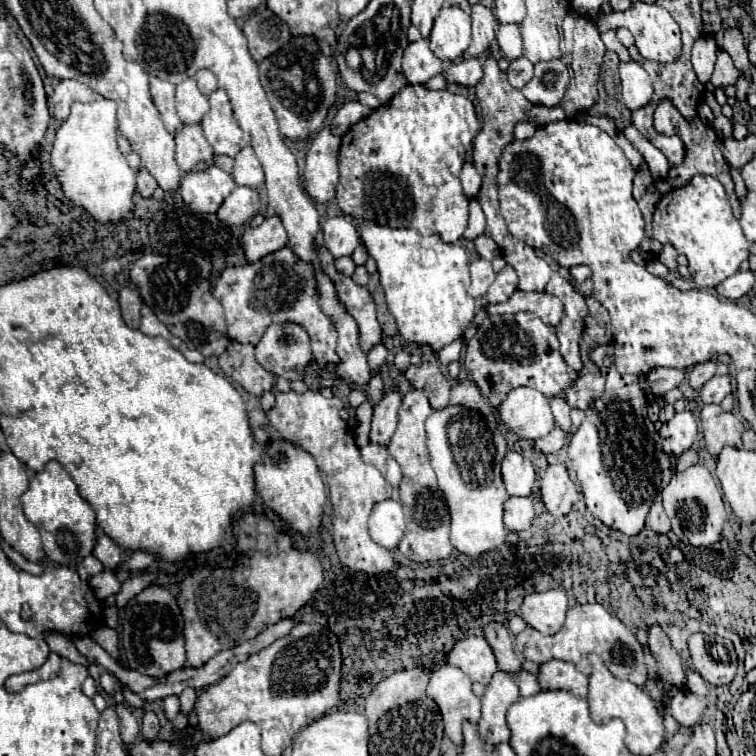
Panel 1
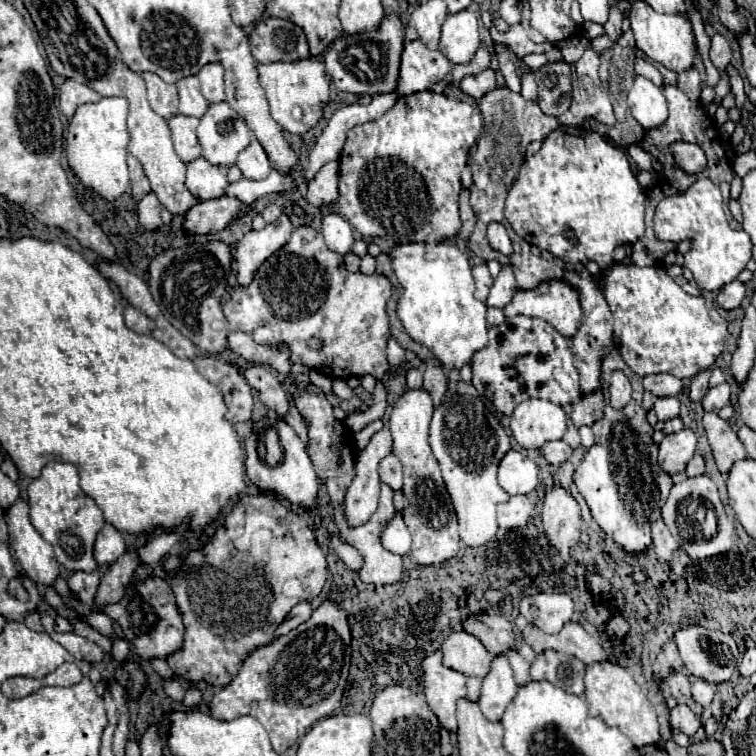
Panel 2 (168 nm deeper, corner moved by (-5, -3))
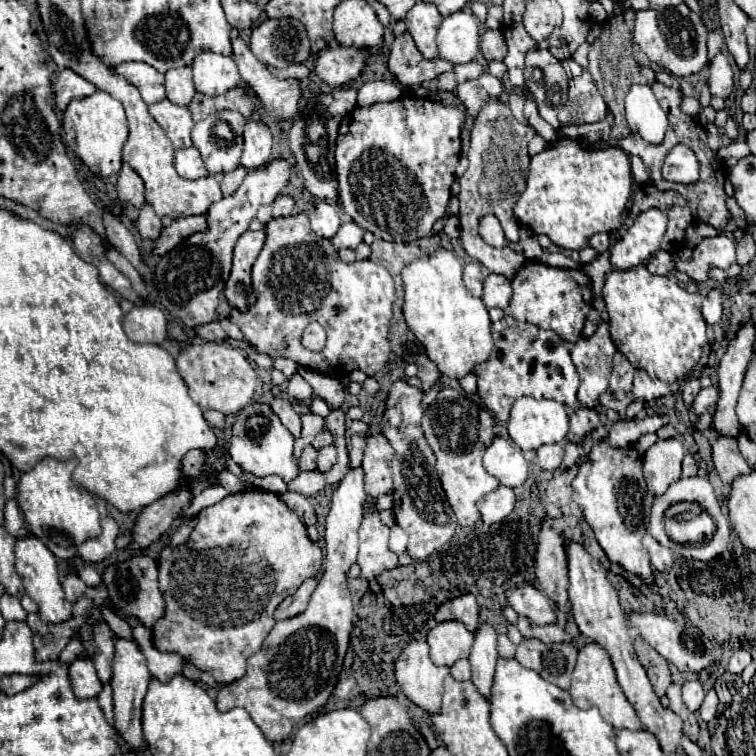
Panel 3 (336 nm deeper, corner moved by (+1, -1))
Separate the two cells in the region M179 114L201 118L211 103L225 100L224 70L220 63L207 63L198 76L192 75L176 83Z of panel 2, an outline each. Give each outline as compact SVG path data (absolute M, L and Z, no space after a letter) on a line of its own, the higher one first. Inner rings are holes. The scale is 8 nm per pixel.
M207 63L198 73L202 95L209 104L225 100L224 70L220 63Z
M192 75L176 83L179 93L179 114L201 118L209 107L201 92L200 81Z

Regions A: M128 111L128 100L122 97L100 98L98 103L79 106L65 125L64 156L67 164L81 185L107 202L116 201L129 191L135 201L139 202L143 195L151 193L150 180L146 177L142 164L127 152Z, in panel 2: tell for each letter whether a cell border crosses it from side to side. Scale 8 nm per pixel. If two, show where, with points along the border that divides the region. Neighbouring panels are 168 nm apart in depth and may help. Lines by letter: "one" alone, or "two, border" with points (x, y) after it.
A: two, border (127, 152), (126, 164), (128, 167), (130, 190)

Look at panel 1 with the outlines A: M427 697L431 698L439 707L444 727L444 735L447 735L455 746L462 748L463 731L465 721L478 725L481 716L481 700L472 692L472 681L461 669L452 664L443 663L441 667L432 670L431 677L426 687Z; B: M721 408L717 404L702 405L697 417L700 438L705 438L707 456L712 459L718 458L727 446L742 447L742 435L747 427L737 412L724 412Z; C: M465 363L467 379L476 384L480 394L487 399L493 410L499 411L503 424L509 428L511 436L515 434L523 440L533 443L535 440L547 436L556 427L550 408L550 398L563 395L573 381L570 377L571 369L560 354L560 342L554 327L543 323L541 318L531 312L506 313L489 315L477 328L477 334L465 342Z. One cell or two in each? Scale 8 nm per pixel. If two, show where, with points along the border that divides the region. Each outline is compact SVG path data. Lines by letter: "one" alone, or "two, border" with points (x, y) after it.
A: one
B: one
C: two, border (549, 399), (534, 387), (519, 386), (514, 387), (497, 406)

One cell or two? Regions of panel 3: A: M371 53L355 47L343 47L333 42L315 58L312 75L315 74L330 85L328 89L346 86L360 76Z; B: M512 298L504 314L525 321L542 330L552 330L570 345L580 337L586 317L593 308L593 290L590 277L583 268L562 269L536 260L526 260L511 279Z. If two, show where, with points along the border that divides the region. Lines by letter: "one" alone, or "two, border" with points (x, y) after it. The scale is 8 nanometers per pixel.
A: one
B: one

